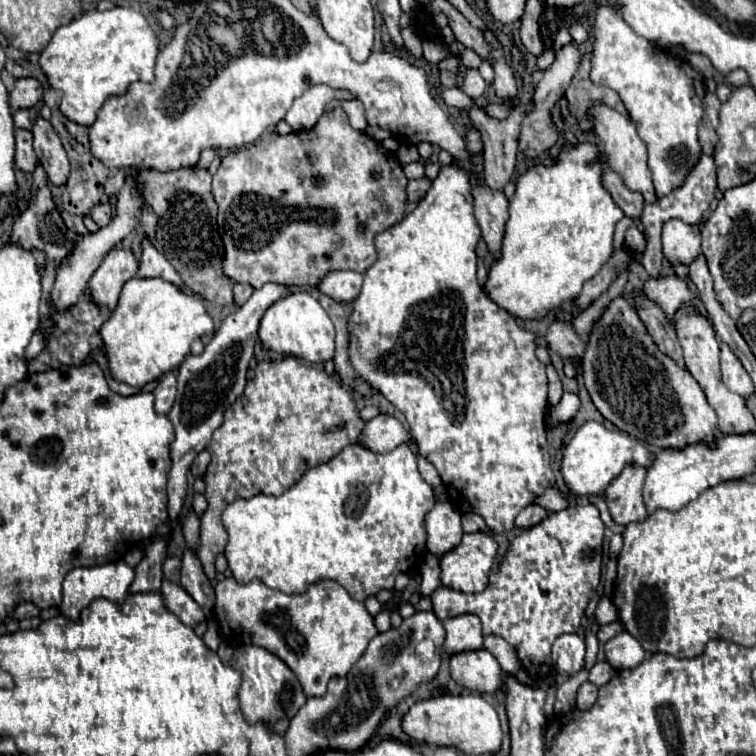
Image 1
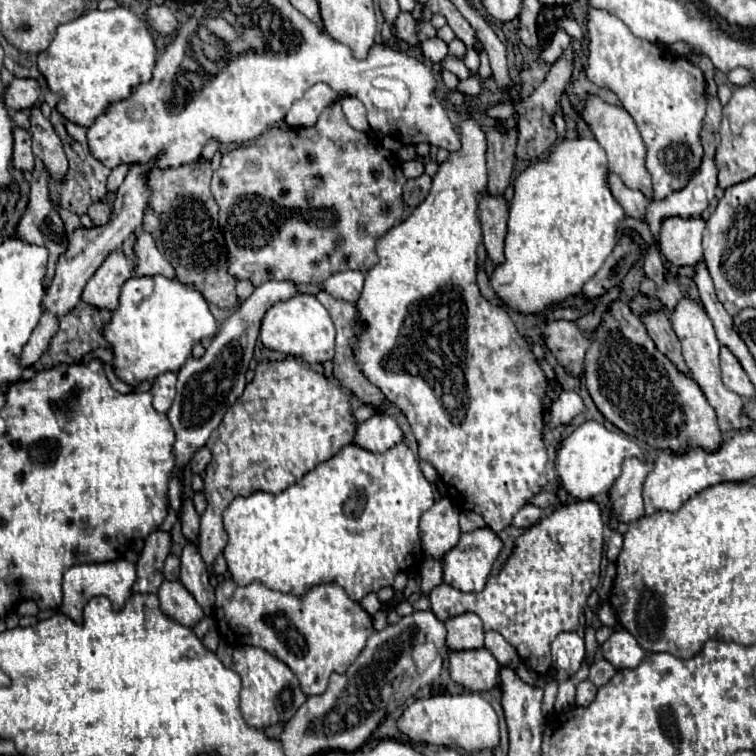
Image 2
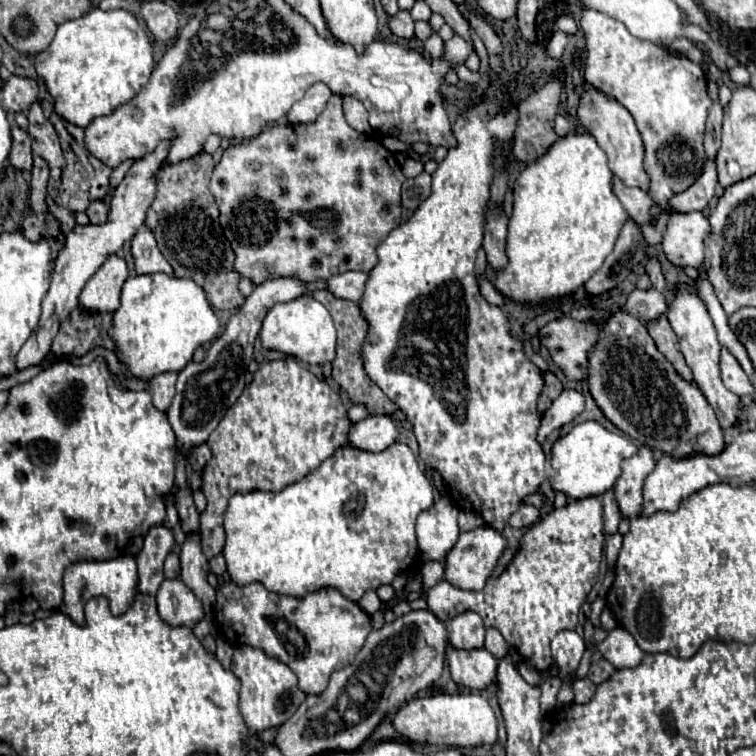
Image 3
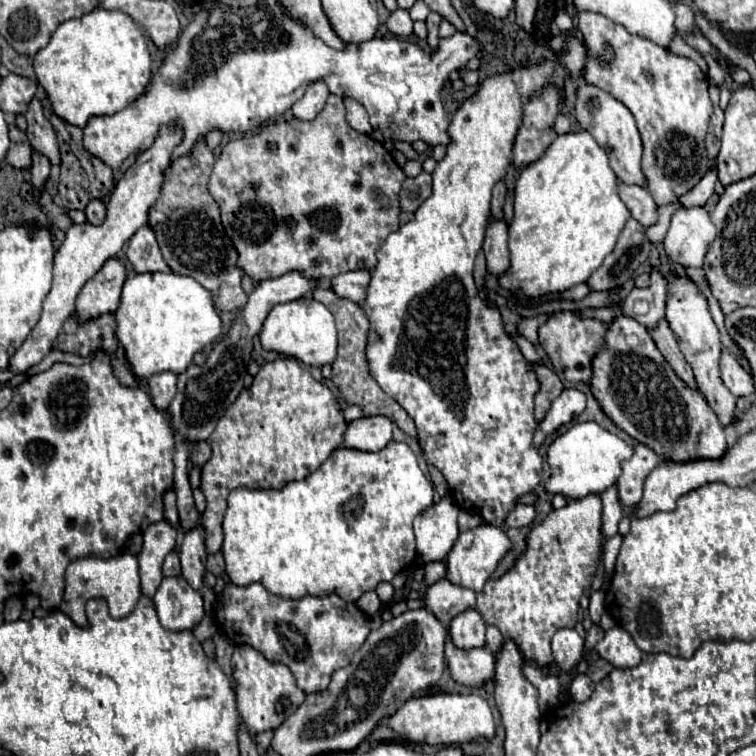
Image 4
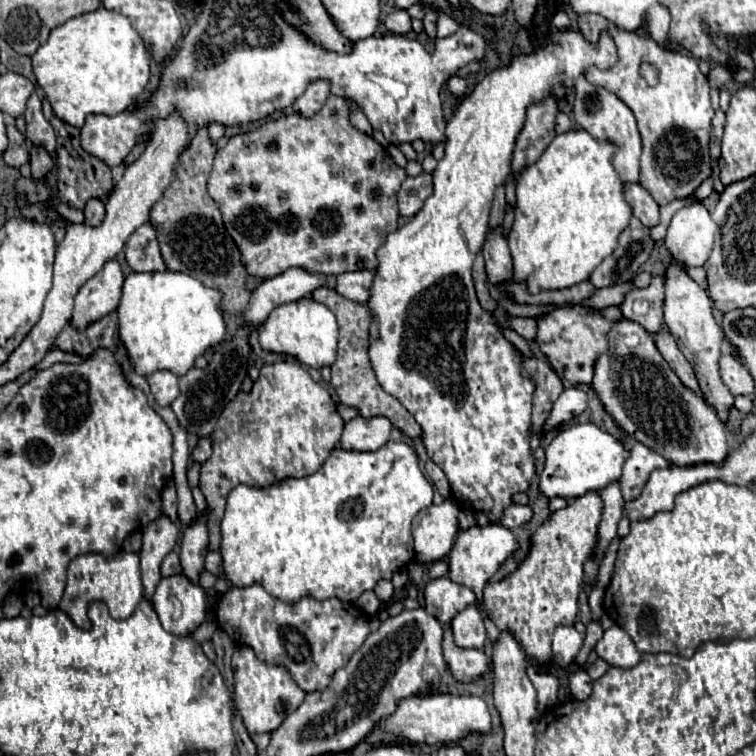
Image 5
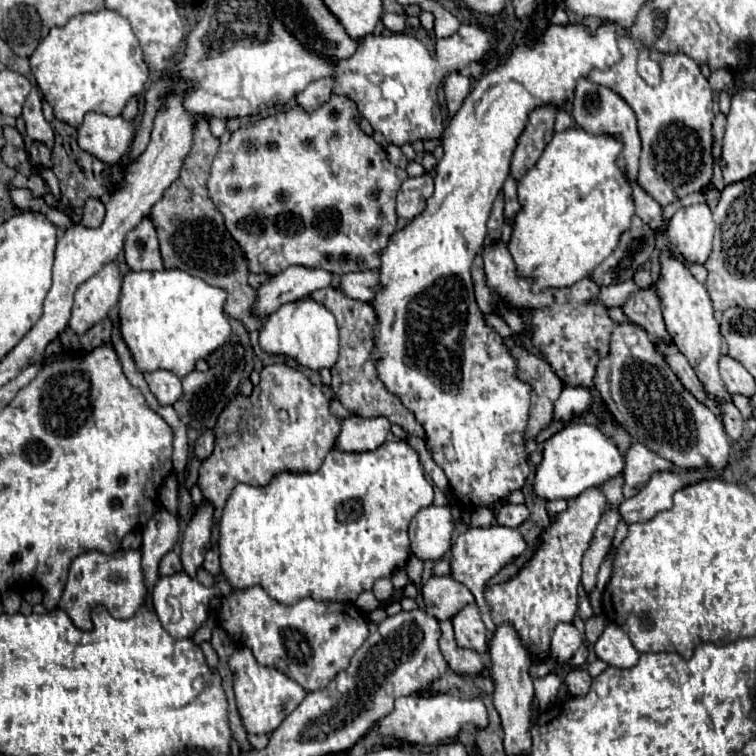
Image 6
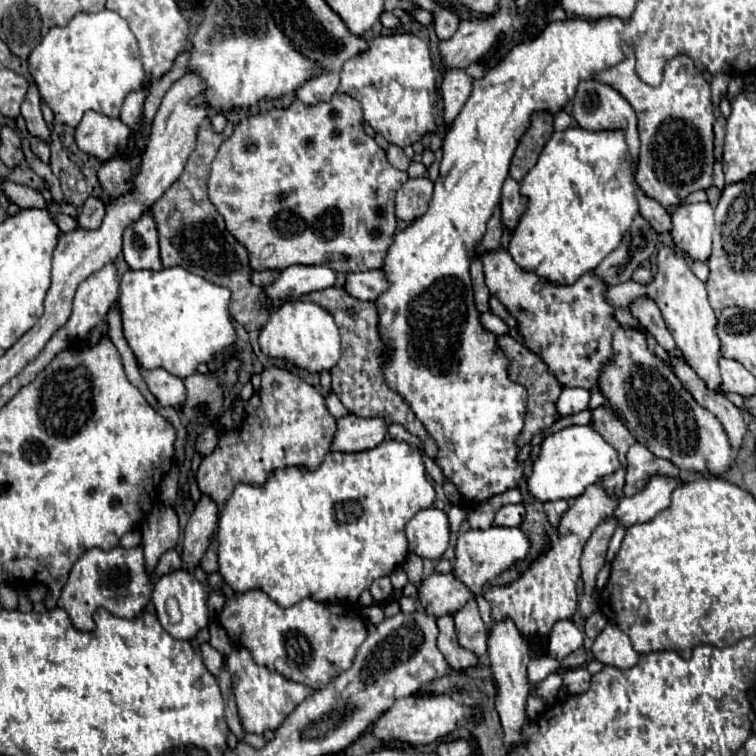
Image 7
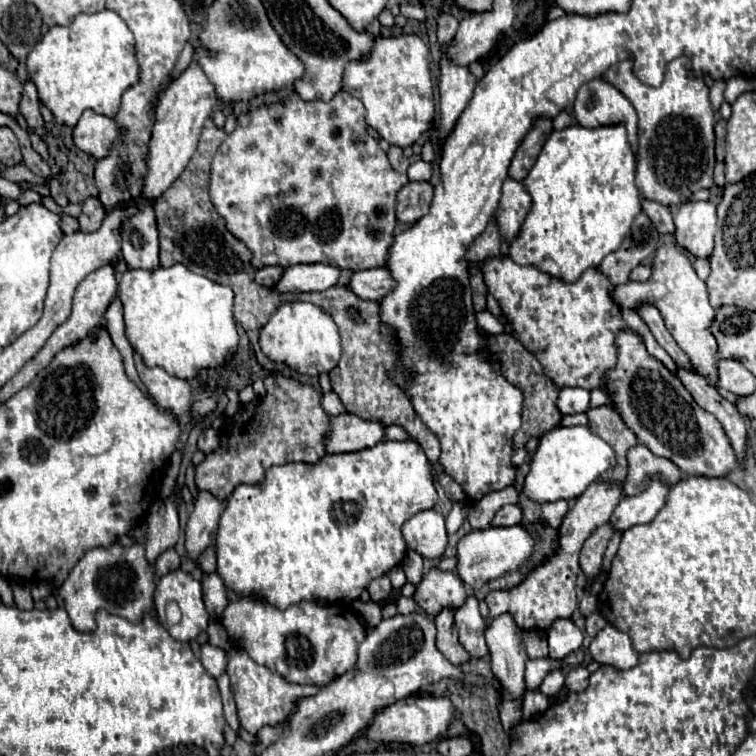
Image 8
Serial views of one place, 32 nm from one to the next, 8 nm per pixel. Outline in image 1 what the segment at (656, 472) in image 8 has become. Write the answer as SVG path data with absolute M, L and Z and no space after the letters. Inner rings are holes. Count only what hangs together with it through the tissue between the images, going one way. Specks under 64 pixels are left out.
M626 464L622 474L606 488L606 502L616 524L630 524L644 520L646 508L642 502L642 484L648 468Z

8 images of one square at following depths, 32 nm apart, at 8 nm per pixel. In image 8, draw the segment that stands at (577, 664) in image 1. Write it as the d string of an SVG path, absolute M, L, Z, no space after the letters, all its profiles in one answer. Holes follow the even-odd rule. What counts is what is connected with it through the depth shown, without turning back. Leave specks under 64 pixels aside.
M570 618L554 620L552 626L546 630L546 636L548 636L548 646L550 646L550 658L554 660L562 660L570 652L578 650L584 638Z

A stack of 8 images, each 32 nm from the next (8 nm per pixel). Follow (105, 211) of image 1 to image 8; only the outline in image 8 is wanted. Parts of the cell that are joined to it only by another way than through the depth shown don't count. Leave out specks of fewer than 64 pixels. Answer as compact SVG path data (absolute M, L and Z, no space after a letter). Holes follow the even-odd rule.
M98 198L84 200L82 202L82 214L78 216L80 230L82 232L94 232L94 230L98 230L102 220L104 220L104 216L106 216L106 212L104 212L104 208L102 208Z

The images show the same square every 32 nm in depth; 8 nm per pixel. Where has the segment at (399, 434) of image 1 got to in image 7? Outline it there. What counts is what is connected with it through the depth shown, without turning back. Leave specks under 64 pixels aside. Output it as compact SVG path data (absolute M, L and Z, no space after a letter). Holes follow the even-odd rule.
M346 414L336 418L336 432L330 442L334 452L362 452L376 448L386 438L388 424L380 418L358 418Z

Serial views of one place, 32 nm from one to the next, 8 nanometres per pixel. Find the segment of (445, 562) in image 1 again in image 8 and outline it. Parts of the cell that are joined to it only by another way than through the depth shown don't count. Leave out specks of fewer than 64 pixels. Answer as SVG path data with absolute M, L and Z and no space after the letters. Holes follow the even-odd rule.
M522 524L508 528L490 526L486 530L474 530L458 542L458 576L474 590L478 590L486 584L486 580L496 580L502 574L516 572L520 566L524 566L534 552L534 542L534 536Z

